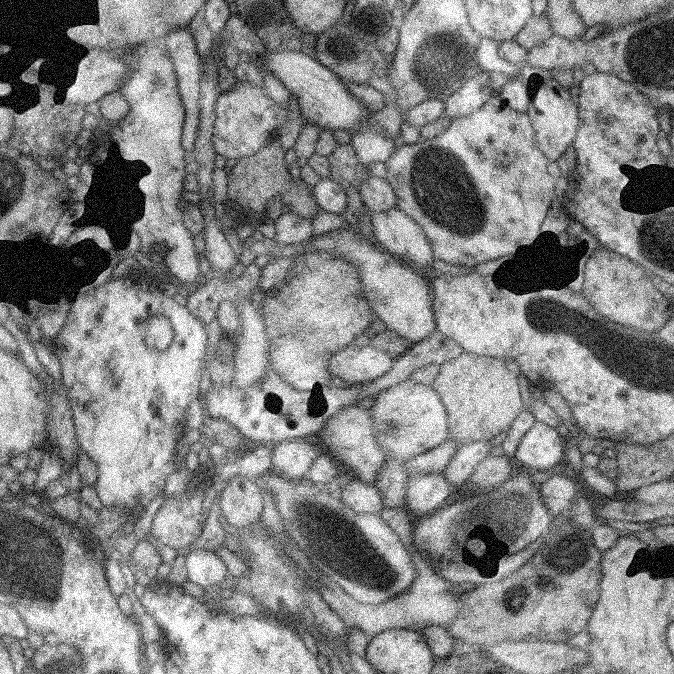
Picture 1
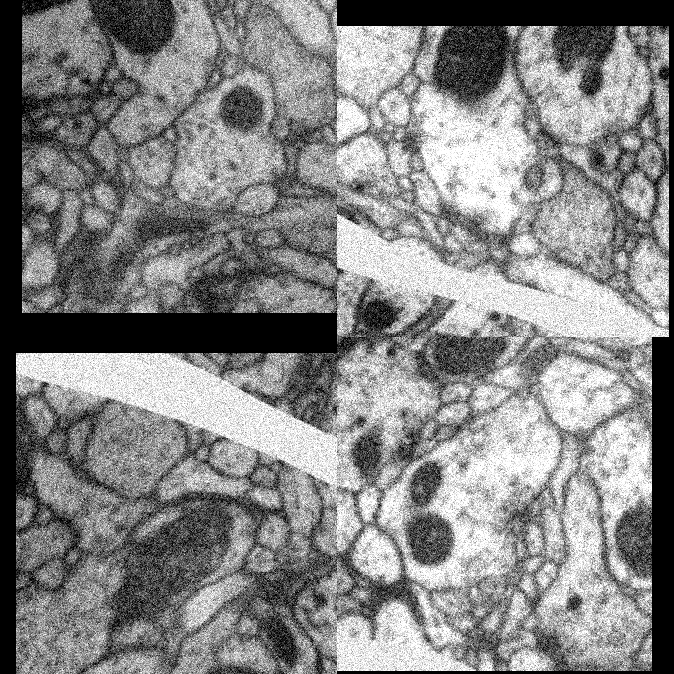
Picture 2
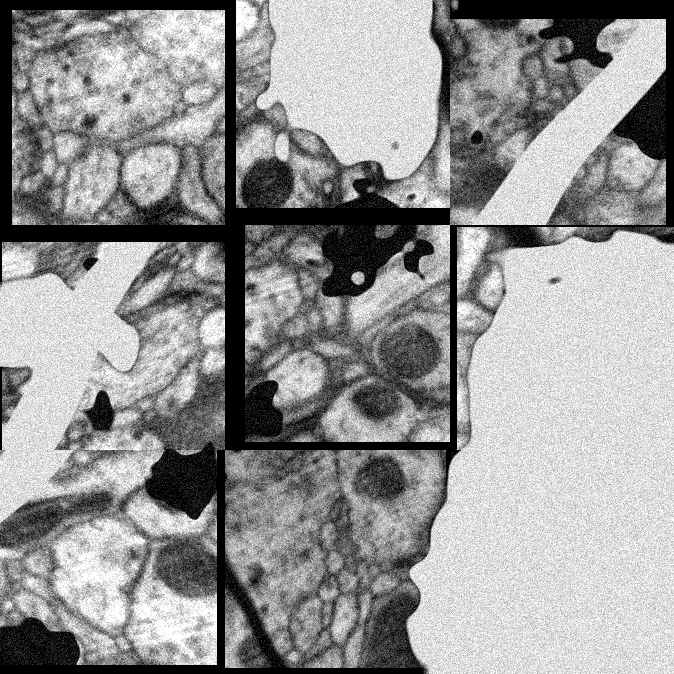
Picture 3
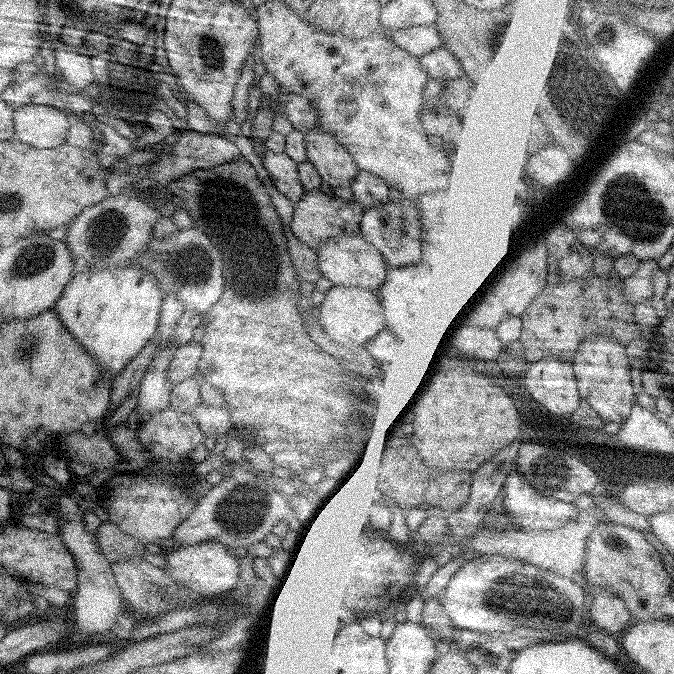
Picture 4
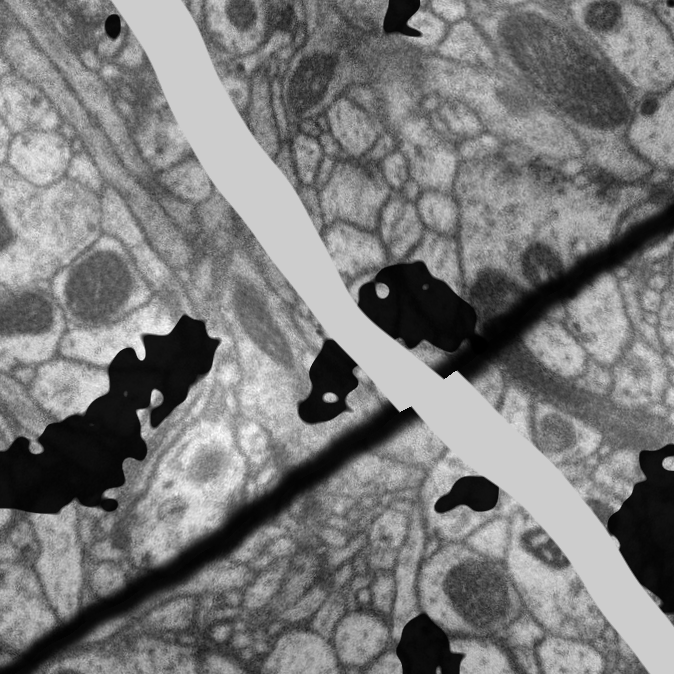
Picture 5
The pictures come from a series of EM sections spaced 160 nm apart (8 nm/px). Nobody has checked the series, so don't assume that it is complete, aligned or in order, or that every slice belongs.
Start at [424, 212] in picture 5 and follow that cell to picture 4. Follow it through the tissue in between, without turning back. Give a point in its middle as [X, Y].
[441, 219]

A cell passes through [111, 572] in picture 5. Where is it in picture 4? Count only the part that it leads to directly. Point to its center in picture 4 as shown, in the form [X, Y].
[118, 545]

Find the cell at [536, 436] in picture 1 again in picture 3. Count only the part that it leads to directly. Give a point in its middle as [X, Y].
[149, 174]

